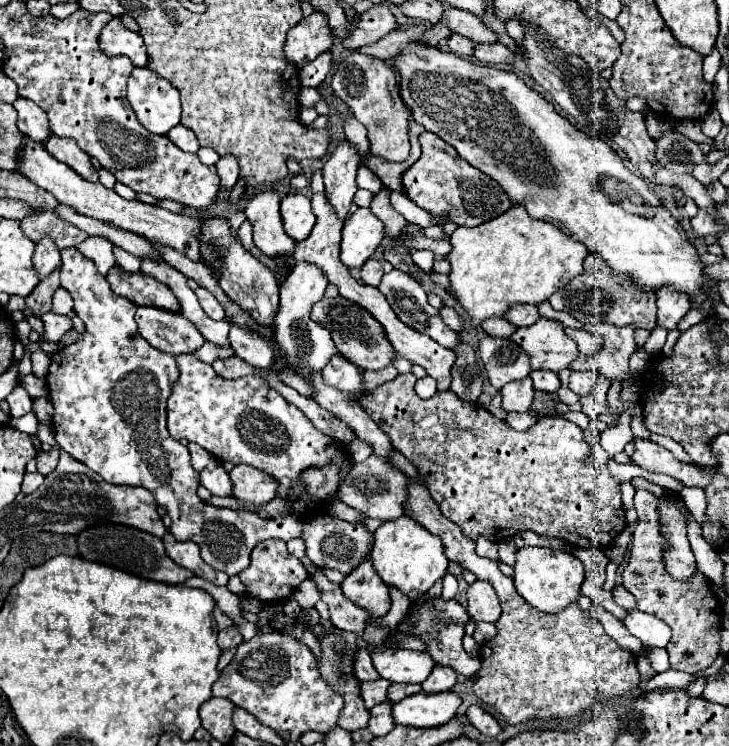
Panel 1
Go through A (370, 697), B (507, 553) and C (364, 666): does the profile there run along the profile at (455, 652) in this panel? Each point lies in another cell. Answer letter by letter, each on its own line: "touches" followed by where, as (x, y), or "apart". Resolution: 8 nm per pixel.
A: apart
B: apart
C: apart

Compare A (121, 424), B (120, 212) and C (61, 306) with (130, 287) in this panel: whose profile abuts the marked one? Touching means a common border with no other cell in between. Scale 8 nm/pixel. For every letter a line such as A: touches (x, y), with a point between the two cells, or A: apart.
A: touches (118, 294)
B: apart
C: apart

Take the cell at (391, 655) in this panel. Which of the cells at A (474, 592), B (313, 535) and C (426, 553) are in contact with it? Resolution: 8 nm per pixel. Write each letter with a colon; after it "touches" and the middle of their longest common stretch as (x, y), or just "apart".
A: apart
B: apart
C: apart

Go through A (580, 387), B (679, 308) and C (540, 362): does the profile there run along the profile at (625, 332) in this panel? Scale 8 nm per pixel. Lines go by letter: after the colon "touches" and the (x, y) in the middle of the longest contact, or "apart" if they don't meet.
A: touches (584, 370)
B: apart
C: touches (573, 361)

